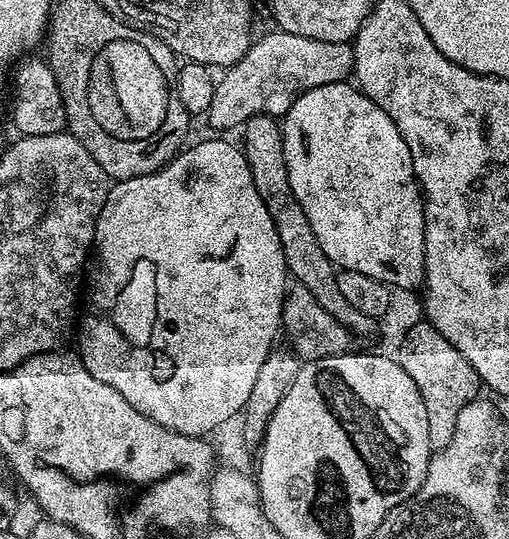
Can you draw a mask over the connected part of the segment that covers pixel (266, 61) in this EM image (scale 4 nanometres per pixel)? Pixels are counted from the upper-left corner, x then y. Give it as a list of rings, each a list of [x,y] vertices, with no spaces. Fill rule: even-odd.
[[[275,33],[257,37],[242,60],[223,71],[224,79],[221,77],[217,81],[206,111],[206,119],[216,129],[213,131],[228,132],[224,130],[243,127],[244,121],[256,114],[283,116],[302,92],[322,84],[345,81],[352,74],[354,56],[349,43]]]

